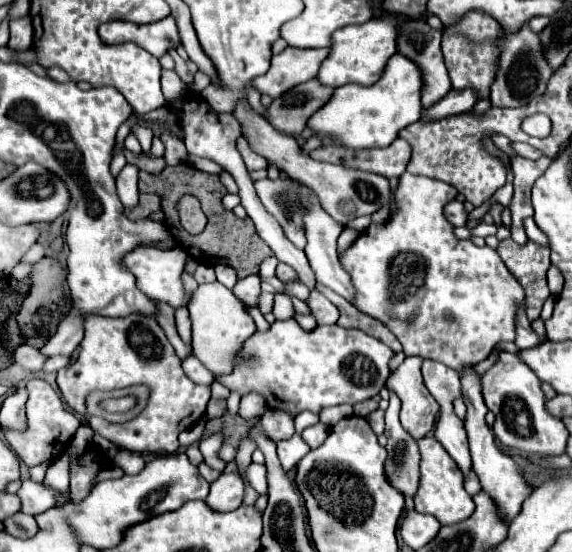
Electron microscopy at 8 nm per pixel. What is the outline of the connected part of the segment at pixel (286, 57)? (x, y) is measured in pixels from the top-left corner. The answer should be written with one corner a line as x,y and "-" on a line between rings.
287,47
279,55
273,55
269,71
255,77
253,87
261,91
261,95
269,95
271,99
275,99
287,89
313,79
327,53
329,49

